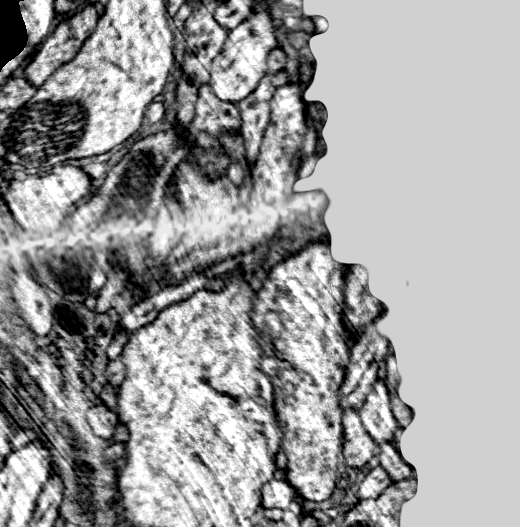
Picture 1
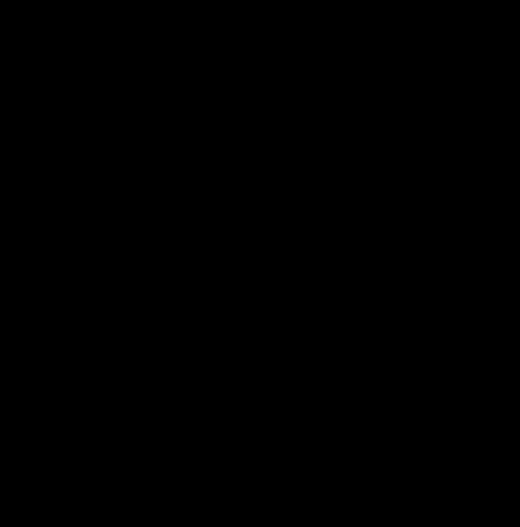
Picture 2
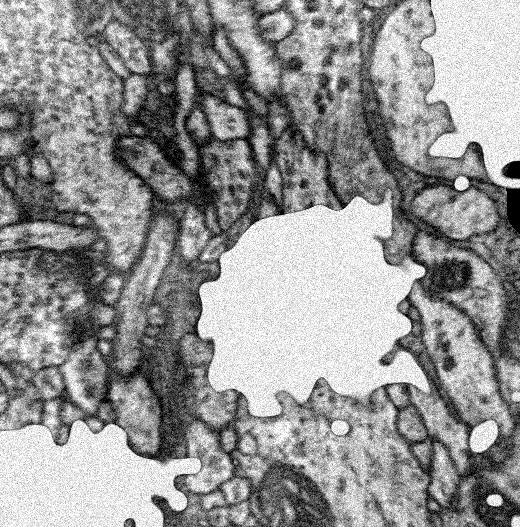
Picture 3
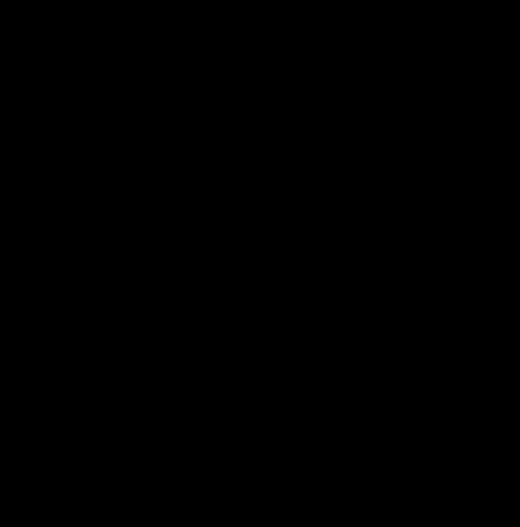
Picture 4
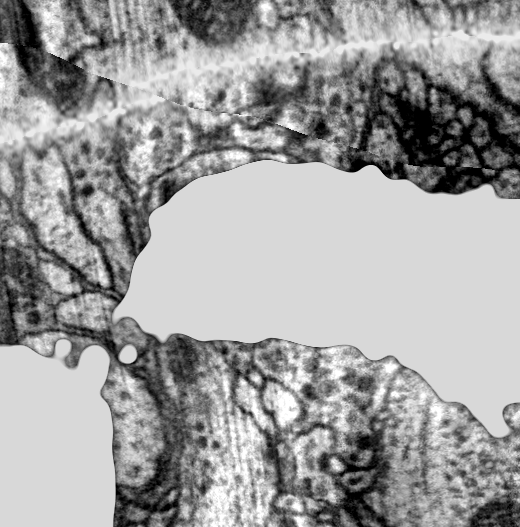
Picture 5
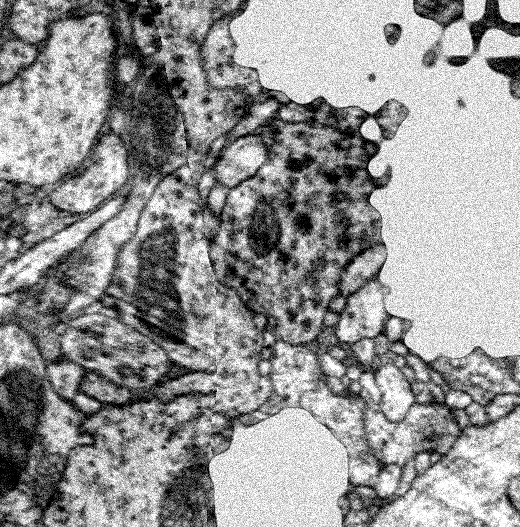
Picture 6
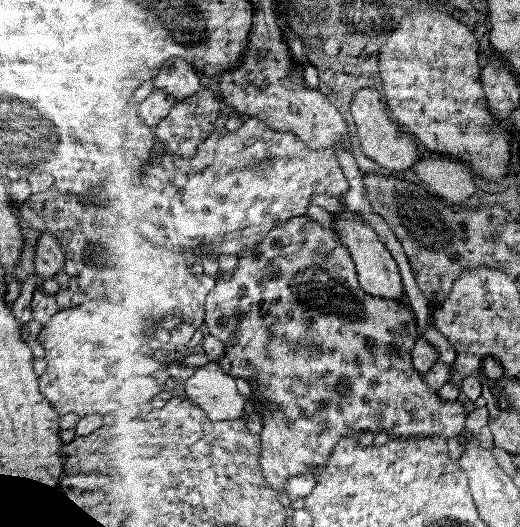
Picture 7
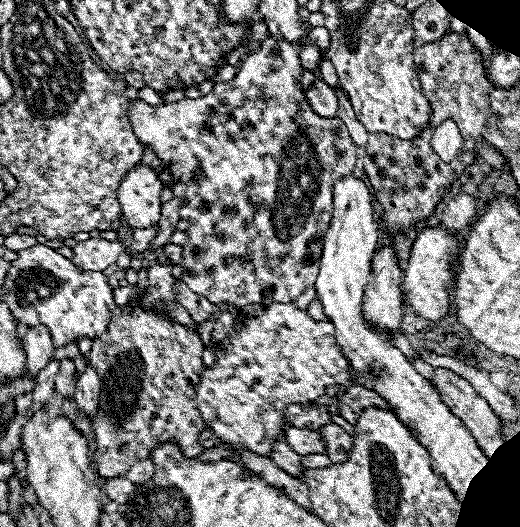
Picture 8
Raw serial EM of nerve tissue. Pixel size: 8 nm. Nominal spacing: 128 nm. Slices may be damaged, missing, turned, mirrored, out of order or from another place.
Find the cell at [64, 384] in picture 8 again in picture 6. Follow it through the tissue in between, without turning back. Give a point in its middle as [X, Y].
[387, 483]

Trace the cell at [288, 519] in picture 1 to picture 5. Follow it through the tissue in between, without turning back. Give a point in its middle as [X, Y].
[266, 12]

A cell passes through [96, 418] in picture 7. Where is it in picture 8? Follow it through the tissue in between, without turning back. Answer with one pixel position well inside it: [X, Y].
[17, 242]

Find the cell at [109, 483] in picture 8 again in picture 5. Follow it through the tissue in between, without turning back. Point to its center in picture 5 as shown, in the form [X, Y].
[289, 1]

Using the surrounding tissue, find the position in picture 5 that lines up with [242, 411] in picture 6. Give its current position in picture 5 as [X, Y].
[275, 144]

